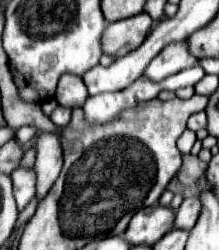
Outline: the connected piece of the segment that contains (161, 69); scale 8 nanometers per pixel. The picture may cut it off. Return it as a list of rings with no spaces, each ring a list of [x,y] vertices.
[[[152,59],[152,63],[146,67],[144,77],[150,81],[162,81],[170,75],[180,73],[182,69],[188,69],[196,63],[196,59]]]

